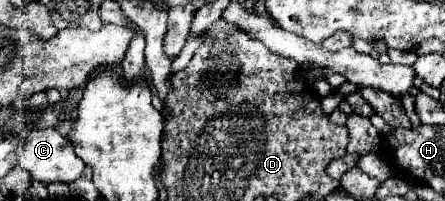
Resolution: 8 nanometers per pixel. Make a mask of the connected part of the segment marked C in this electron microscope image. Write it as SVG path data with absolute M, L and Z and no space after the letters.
M34 127L34 129L30 129L28 135L20 137L18 153L20 153L22 167L30 173L30 177L32 179L38 179L38 181L42 181L46 185L48 183L54 183L54 181L72 183L84 171L84 161L80 157L76 157L72 143L66 141L54 127L48 127L48 129Z

